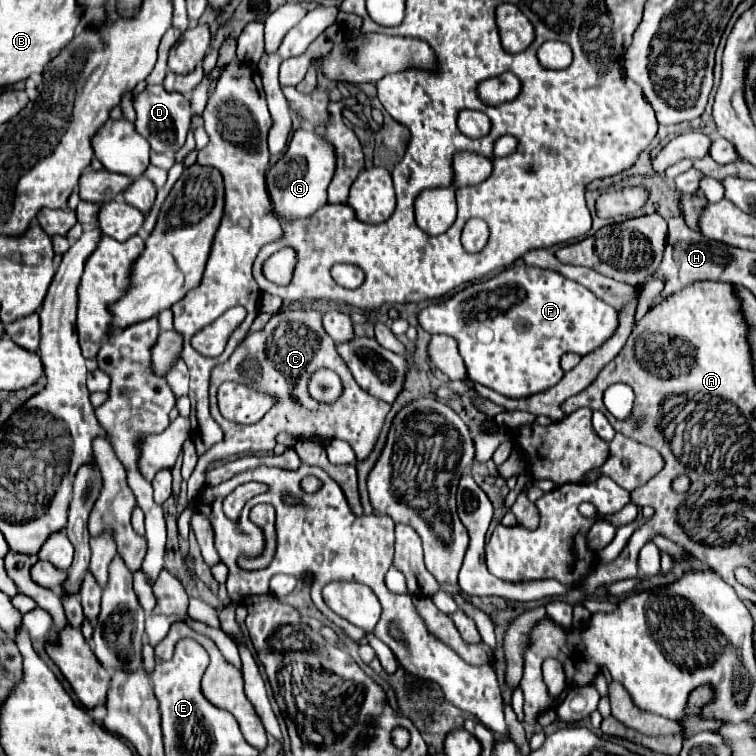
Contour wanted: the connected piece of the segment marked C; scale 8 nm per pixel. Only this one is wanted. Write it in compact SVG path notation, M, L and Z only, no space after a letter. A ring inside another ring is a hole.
M279 310L263 330L251 332L241 346L233 352L233 356L225 362L213 368L211 372L211 416L225 432L225 440L213 446L207 454L199 456L197 468L189 478L189 498L197 494L197 490L205 484L205 472L207 466L215 460L223 460L233 454L241 452L259 452L259 450L273 450L275 438L281 432L291 434L297 440L311 440L311 438L323 438L323 440L345 440L355 450L357 460L363 460L371 454L371 450L377 444L377 438L381 434L385 416L389 414L391 406L387 402L381 402L379 398L373 398L369 392L359 388L355 378L351 376L347 364L337 354L333 340L325 332L321 324L321 314L313 310ZM261 368L261 376L259 376ZM319 368L329 368L339 374L343 392L337 398L337 402L325 404L317 402L309 396L307 384L311 380L311 374ZM223 382L241 382L257 392L267 392L275 398L273 408L259 420L257 424L235 424L225 420L219 414L217 408L217 388Z

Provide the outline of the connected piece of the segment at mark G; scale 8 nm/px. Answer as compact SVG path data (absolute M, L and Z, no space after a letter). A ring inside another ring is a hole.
M299 128L293 134L283 158L271 168L267 178L275 212L283 214L285 218L307 218L309 214L315 214L321 206L327 204L327 186L333 178L335 164L337 152L327 142L327 138L321 132Z

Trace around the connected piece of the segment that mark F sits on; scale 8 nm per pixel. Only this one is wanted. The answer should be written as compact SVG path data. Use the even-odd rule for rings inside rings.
M515 264L489 280L475 282L455 296L421 310L419 324L429 334L447 334L457 338L461 344L459 352L467 366L467 376L473 382L479 382L507 398L527 398L529 394L537 394L555 386L563 378L563 370L559 366L563 354L575 352L585 356L603 346L615 334L619 318L615 308L601 302L585 286L551 270Z

